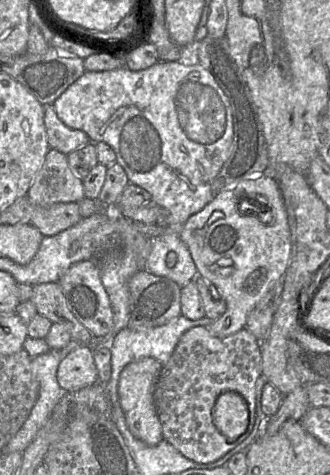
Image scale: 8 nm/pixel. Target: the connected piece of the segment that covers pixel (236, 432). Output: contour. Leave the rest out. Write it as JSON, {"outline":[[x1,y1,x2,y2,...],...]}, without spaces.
{"outline":[[221,393,212,409,212,419,217,430,228,439,236,439,246,430,249,409,245,399,238,393]]}

